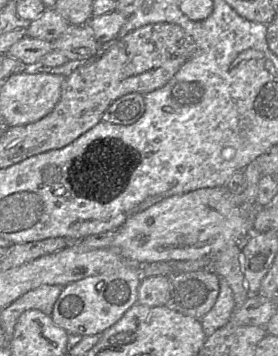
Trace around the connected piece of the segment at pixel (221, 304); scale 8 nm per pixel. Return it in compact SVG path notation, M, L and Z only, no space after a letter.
M218 276L218 282L219 294L216 302L210 311L200 319L202 329L207 337L228 324L236 308L233 292L226 279Z

